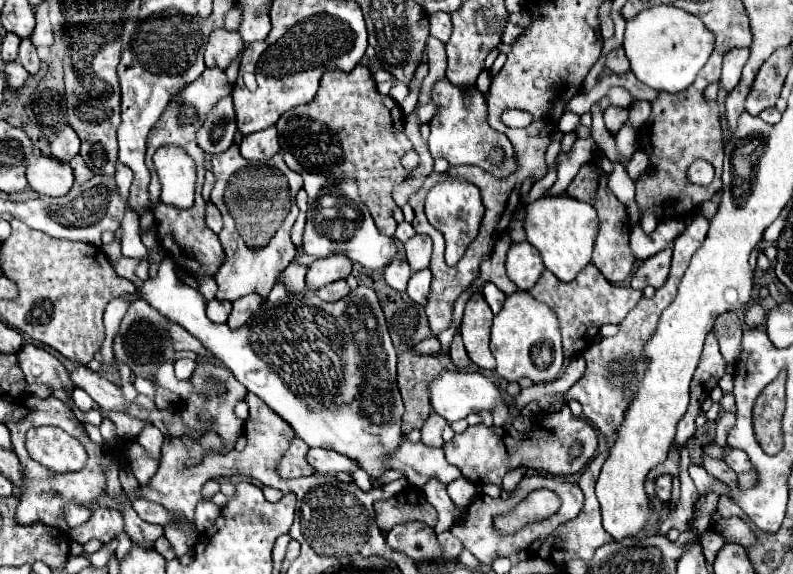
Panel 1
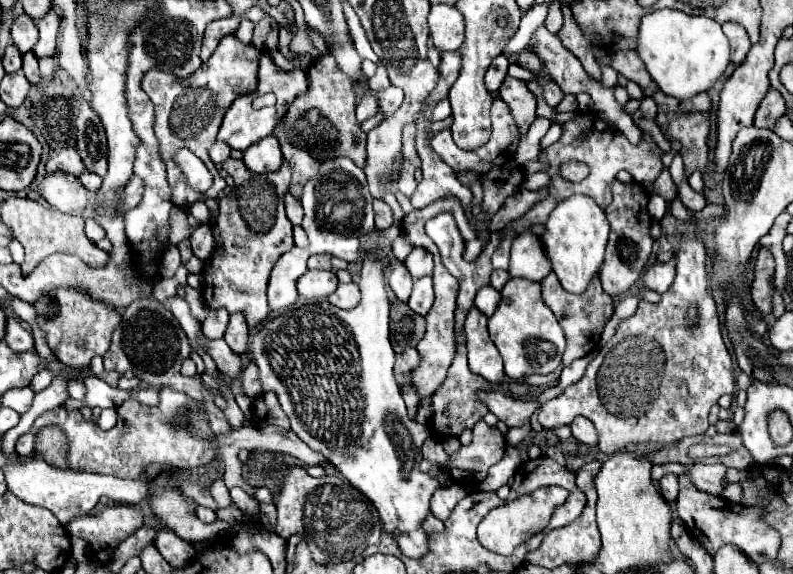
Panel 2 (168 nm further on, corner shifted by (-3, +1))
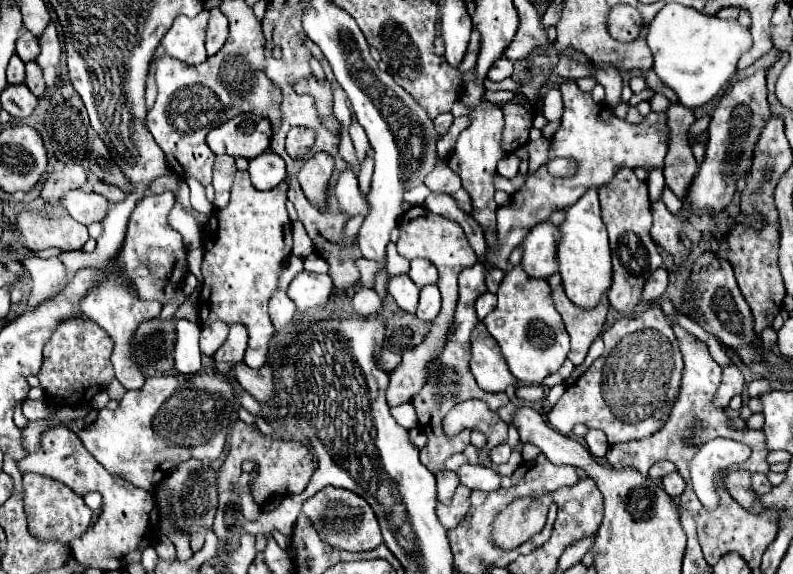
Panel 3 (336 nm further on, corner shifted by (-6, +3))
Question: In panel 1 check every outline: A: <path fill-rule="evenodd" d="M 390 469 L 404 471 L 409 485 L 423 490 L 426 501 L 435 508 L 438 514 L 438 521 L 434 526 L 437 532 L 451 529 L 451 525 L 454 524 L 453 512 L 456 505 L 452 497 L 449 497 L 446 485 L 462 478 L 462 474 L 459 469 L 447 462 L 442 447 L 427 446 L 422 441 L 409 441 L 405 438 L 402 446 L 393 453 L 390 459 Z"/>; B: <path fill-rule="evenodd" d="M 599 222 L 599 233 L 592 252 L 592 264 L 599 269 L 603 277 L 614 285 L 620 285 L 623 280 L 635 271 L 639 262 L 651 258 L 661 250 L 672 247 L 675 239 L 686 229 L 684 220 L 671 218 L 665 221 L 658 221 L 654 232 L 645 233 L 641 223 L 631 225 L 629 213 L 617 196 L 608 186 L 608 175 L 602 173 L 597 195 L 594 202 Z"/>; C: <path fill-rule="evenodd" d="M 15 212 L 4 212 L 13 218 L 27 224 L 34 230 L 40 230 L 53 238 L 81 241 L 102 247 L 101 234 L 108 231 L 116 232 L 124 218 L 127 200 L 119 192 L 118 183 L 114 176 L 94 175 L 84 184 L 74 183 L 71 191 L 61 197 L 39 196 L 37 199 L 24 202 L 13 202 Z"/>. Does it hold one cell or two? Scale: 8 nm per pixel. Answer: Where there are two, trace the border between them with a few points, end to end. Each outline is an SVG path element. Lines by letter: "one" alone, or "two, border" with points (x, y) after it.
A: two, border (445, 485), (435, 478), (431, 478), (422, 489)
B: two, border (632, 225), (629, 234), (629, 244), (632, 254), (638, 262)
C: one

